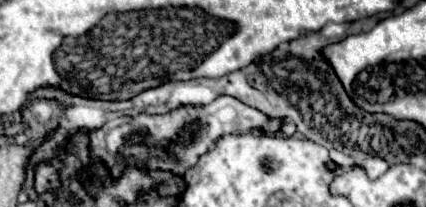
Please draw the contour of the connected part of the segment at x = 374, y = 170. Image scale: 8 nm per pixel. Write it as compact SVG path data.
M369 157L363 163L359 163L359 167L363 167L371 179L375 179L375 177L383 175L389 169L389 163L383 161L381 157Z

